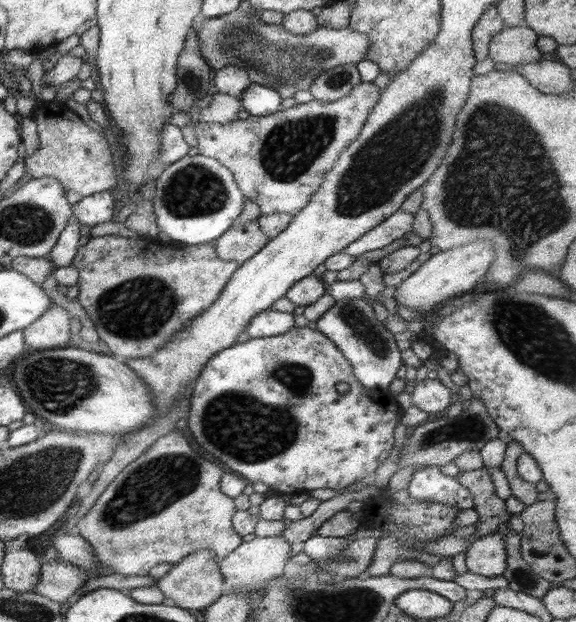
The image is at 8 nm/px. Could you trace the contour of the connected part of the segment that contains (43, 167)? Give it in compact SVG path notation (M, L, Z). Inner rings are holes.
M55 101L37 104L31 119L36 123L39 144L33 155L24 158L24 172L28 171L31 178L54 177L62 184L69 204L115 187L116 171L107 145L109 138L102 132L88 127L64 103Z

